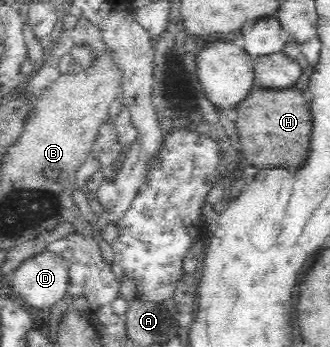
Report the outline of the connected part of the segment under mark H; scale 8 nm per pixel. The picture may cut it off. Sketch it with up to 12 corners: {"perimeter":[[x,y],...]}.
{"perimeter":[[254,88],[236,111],[246,164],[309,164],[307,94]]}

